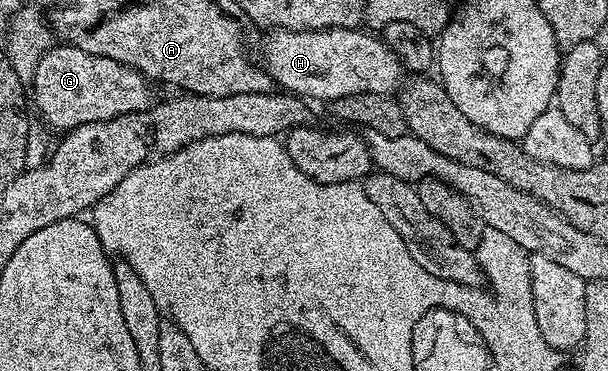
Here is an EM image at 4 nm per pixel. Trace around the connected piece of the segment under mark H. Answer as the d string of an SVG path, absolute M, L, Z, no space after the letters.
M362 28L354 29L271 29L267 42L263 45L262 68L271 76L272 82L280 90L298 95L312 102L330 103L342 96L358 95L361 92L394 94L400 88L401 66L393 51L382 43L374 45L370 32L362 33Z

